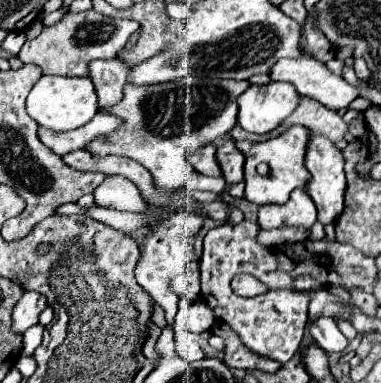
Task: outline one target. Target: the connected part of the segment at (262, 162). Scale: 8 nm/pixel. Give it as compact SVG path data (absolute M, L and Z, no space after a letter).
M289 127L279 137L263 143L237 141L235 147L245 155L245 199L257 205L285 203L295 187L305 187L305 179L309 179L303 165L305 139L309 139L309 131L305 127Z

